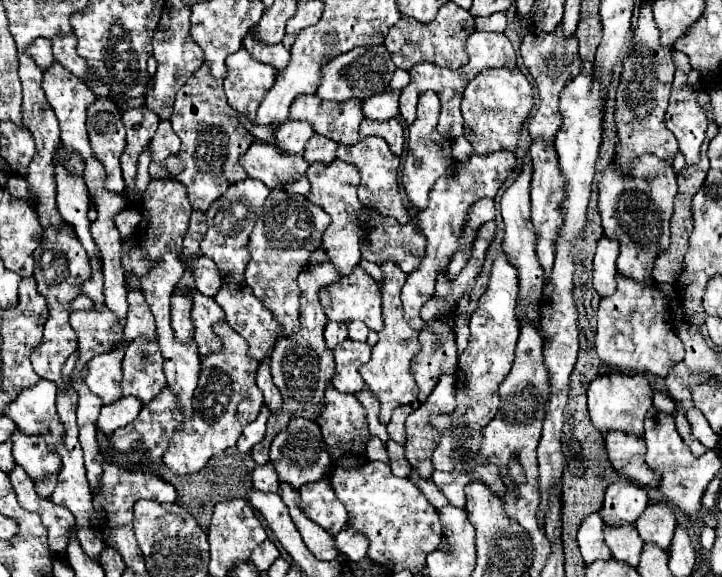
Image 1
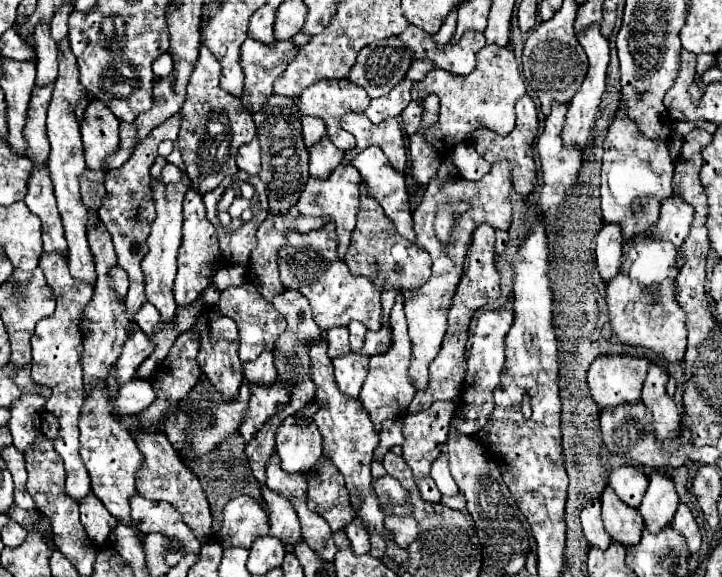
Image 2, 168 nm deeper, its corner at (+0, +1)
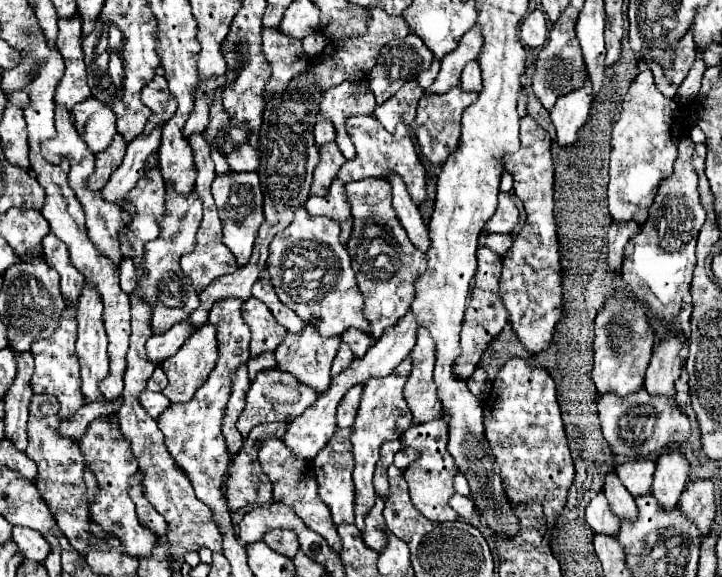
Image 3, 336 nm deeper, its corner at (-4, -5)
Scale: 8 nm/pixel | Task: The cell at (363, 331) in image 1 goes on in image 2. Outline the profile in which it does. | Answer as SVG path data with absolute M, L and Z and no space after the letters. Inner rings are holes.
M352 321L348 325L348 329L350 329L350 349L352 351L360 351L362 345L364 345L364 337L366 337L368 329L360 321Z

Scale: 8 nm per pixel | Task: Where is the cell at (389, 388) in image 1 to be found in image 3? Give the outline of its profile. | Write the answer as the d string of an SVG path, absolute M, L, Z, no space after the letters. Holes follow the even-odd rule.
M410 357L406 361L402 361L398 365L398 369L394 369L394 373L390 373L390 377L372 377L370 381L366 381L364 391L362 391L362 401L358 407L358 415L356 421L352 425L354 433L352 433L352 445L354 445L354 459L356 459L356 467L354 467L354 515L356 515L356 527L360 531L366 529L364 525L364 517L366 513L374 507L376 501L376 493L372 487L372 475L376 471L376 461L380 457L380 447L384 441L390 439L400 439L400 435L412 425L412 413L404 401L402 389L404 383L410 375Z

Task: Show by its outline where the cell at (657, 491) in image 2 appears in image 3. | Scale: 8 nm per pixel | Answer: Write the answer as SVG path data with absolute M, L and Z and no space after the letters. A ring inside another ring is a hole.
M670 451L658 457L652 493L664 509L674 509L678 505L688 475L690 475L690 463L684 453Z

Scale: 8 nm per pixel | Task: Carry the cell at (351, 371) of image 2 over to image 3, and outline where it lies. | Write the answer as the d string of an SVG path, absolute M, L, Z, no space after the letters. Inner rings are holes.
M352 387L344 395L344 399L338 405L338 427L352 427L356 411L358 411L360 395L362 395L362 387Z

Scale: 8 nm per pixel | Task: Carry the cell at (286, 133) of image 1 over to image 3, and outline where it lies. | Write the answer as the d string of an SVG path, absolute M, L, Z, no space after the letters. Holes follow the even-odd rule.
M318 119L318 123L314 125L314 137L316 137L316 145L318 147L334 141L334 137L336 137L334 123L328 121L328 119Z

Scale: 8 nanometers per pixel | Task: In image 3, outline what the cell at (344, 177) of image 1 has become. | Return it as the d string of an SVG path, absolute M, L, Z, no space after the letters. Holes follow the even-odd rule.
M334 179L326 197L308 197L306 209L310 215L322 215L334 219L342 229L340 243L346 245L352 233L352 217L350 217L350 205L346 201L346 193L342 193L342 189L344 183L340 179Z

